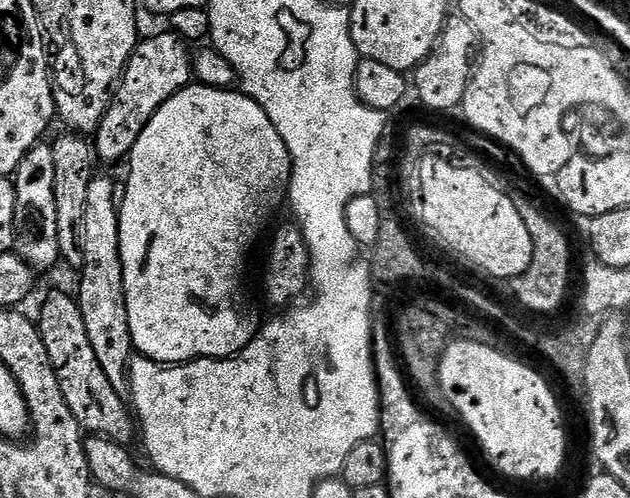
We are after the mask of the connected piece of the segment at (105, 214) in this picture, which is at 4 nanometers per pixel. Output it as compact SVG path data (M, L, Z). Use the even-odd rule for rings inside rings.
M96 175L89 186L89 202L85 202L85 222L81 234L81 254L83 267L78 273L79 292L77 299L81 318L85 322L85 330L89 333L89 343L93 346L93 354L97 354L97 362L101 362L101 370L105 370L105 378L113 384L113 390L123 394L129 388L129 369L133 359L133 345L129 330L129 310L125 306L125 282L123 281L123 263L119 249L119 209L117 207L117 188L109 177Z

